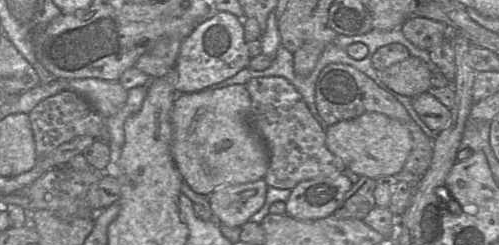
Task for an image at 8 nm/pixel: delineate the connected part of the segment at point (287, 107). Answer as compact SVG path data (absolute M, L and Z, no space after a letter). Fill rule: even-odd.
M254 78L245 87L251 99L248 124L262 138L269 152L269 167L264 177L269 187L292 190L302 181L343 173L346 165L329 151L326 132L311 114L302 95L286 78Z

